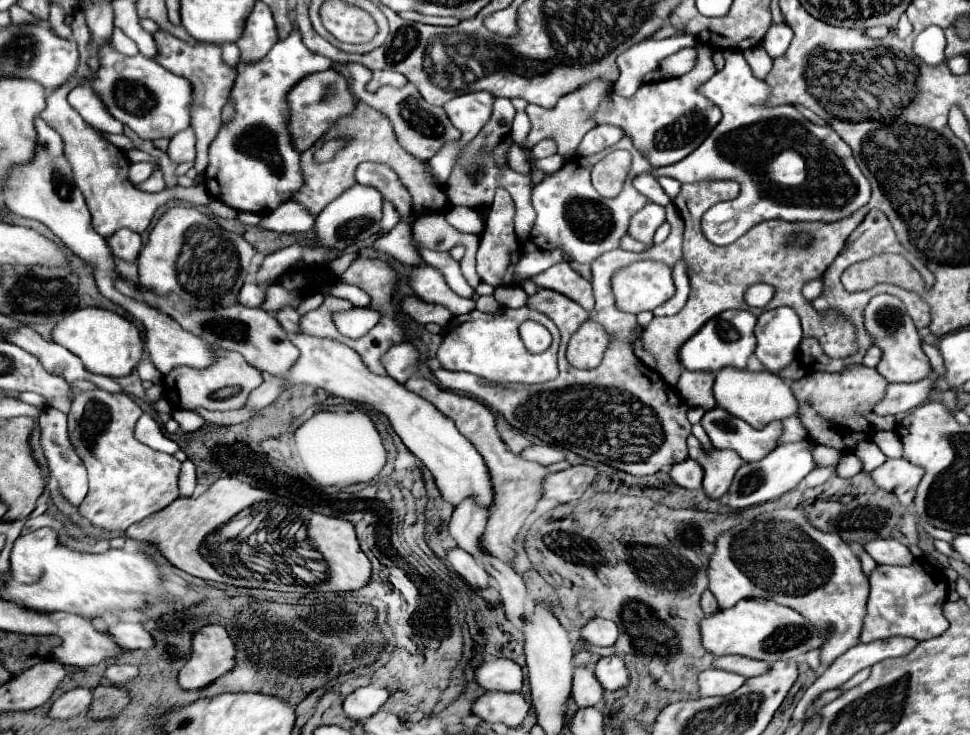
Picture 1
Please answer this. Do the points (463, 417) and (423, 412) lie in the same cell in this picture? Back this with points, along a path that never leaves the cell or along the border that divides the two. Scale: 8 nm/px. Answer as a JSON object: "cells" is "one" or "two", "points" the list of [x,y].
{"cells":"two","points":[[408,390],[426,399],[433,406],[436,406],[437,410],[441,411],[441,414],[447,415],[452,419],[458,431],[472,444]]}

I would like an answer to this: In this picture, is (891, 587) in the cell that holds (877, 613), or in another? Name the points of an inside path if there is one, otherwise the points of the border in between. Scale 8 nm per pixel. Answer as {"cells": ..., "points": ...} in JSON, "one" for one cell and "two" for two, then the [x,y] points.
{"cells":"one","points":[[873,609],[877,587]]}

